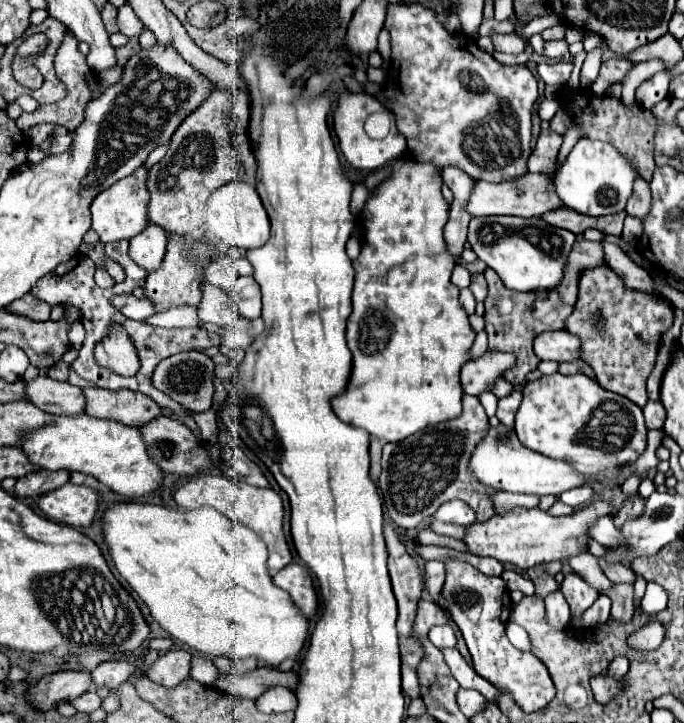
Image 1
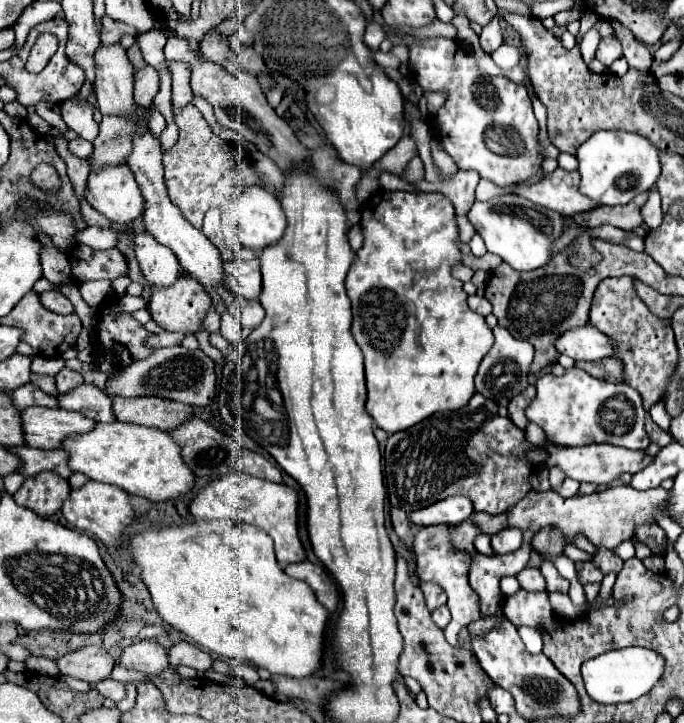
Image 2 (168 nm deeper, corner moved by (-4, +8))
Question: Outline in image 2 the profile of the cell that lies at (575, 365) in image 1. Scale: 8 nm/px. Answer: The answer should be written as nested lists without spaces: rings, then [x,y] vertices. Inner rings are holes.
[[[605,358],[597,362],[577,362],[575,364],[581,370],[587,370],[591,376],[607,382],[625,382],[623,380],[623,364],[619,364],[615,358]]]

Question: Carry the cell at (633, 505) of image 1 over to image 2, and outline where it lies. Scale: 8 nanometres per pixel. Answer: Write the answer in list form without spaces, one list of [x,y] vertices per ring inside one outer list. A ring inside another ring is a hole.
[[[657,524],[641,526],[641,528],[637,530],[637,540],[643,542],[643,544],[647,544],[655,556],[663,556],[663,554],[665,554],[667,536],[665,536],[665,532],[663,532]]]

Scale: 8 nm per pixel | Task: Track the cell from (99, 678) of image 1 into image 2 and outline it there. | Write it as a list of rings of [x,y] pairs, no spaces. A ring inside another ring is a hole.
[[[139,640],[129,644],[127,648],[123,648],[117,662],[147,674],[159,674],[163,672],[163,668],[169,668],[167,648],[163,648],[155,640]]]

